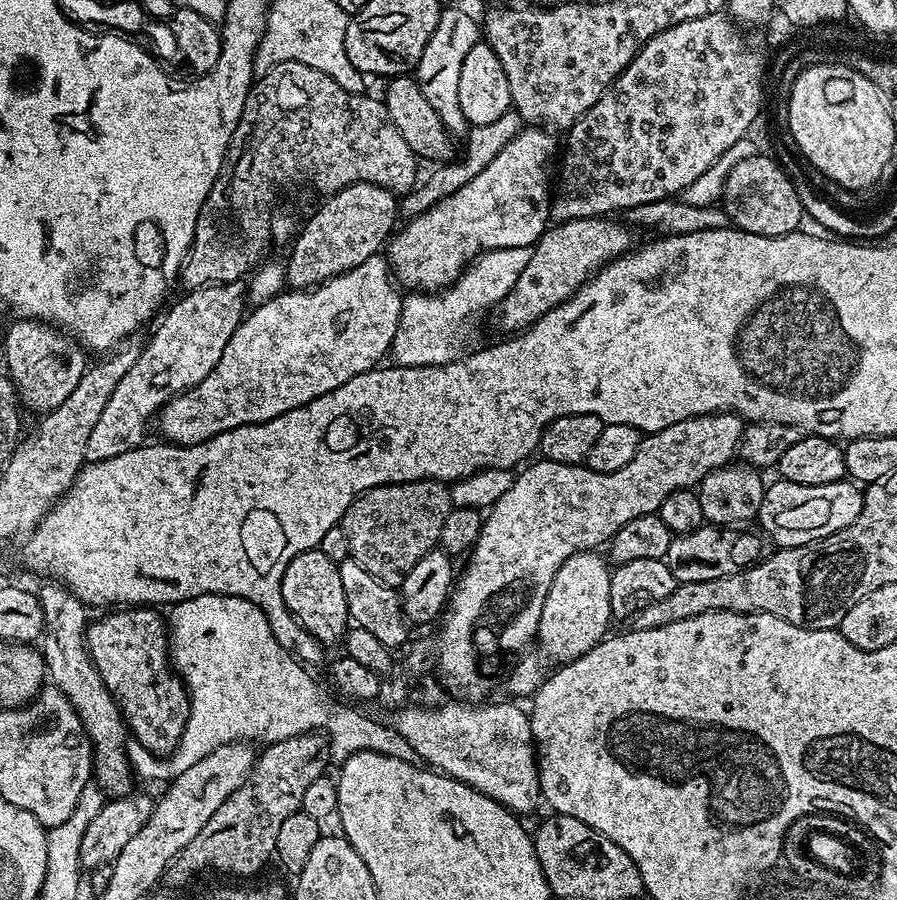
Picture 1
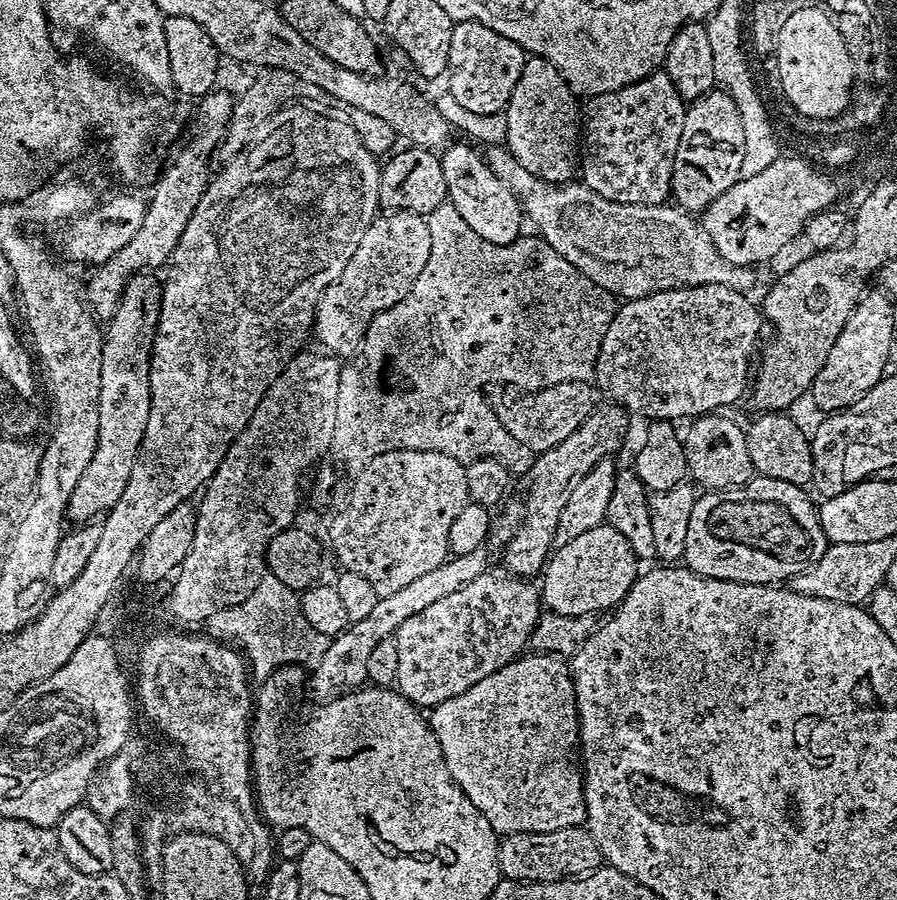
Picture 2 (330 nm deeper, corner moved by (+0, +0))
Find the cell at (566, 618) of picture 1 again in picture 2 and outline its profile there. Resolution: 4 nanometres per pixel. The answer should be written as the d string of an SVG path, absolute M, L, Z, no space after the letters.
M605 522L551 553L542 573L542 600L558 614L604 614L627 596L637 575L638 561L634 550L630 550L630 542Z

